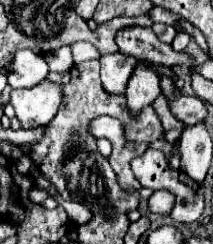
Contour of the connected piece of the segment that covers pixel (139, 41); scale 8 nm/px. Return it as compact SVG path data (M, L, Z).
M126 27L118 31L116 43L120 47L120 53L132 55L136 59L148 59L152 63L162 65L186 65L194 69L194 57L188 53L178 53L172 49L172 45L162 43L152 27Z

